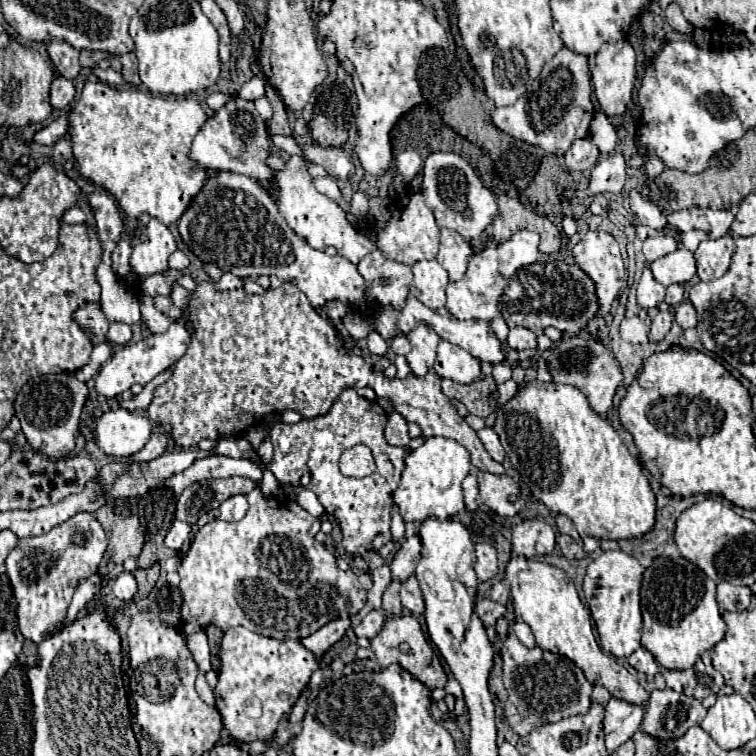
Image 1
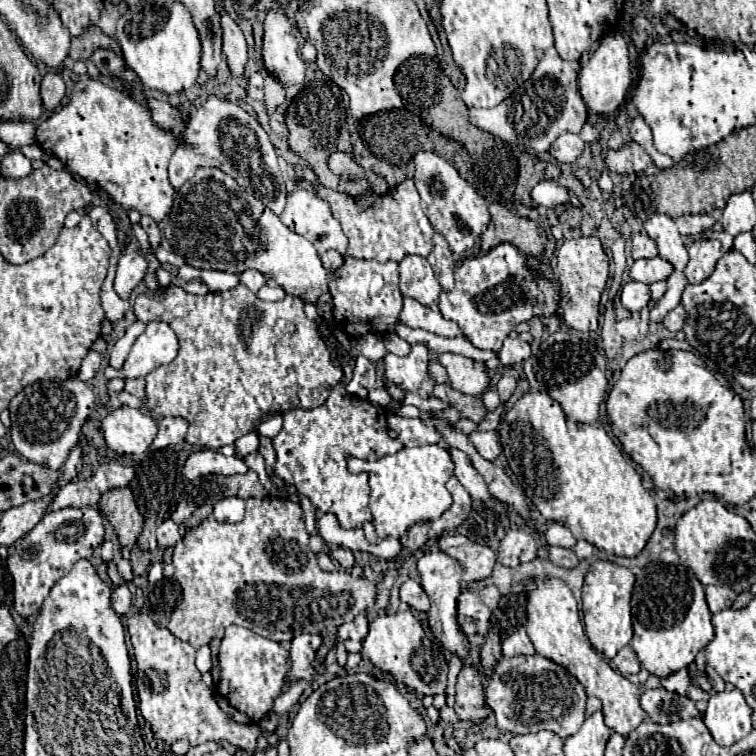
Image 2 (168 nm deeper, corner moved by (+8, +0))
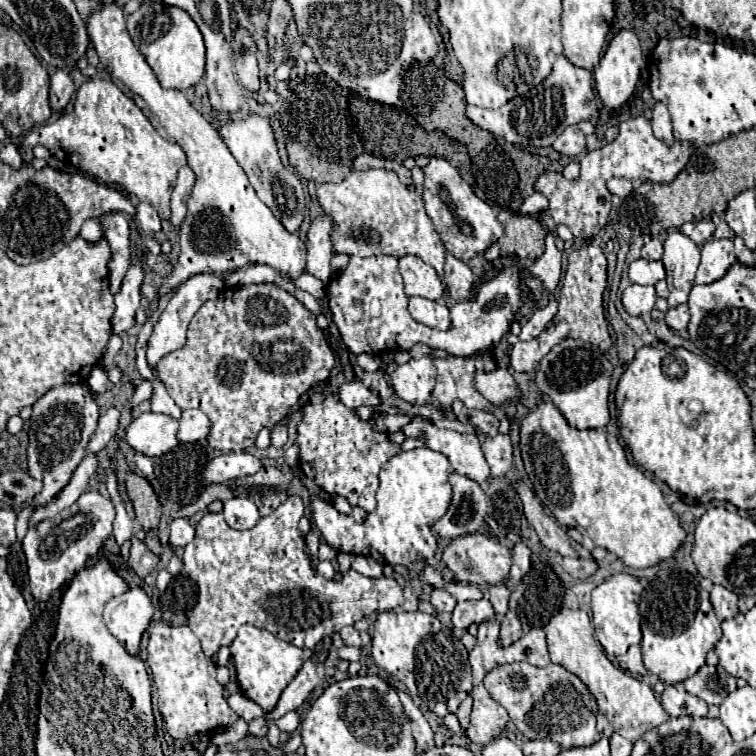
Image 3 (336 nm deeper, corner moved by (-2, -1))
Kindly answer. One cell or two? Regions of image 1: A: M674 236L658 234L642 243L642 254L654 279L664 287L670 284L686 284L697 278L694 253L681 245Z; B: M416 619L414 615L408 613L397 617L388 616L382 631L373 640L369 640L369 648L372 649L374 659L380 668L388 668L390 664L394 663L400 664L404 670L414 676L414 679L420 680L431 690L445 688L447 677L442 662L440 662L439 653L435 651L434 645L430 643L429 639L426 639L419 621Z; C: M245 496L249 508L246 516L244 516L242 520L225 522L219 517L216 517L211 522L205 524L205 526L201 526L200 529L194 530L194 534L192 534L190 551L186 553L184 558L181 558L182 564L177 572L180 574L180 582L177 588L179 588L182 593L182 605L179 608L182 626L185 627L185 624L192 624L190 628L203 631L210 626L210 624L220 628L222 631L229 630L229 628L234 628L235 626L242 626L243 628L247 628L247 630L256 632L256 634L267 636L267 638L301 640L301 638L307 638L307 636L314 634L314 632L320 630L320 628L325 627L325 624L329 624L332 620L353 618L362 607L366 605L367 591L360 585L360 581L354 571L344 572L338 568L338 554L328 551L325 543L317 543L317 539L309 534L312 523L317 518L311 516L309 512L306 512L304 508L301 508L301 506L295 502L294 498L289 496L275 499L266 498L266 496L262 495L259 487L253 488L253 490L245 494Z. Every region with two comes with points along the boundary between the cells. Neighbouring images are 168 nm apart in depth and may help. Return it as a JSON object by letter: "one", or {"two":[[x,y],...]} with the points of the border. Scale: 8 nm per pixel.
{"A":{"two":[[681,246],[654,259],[650,263]]},"B":"one","C":"one"}

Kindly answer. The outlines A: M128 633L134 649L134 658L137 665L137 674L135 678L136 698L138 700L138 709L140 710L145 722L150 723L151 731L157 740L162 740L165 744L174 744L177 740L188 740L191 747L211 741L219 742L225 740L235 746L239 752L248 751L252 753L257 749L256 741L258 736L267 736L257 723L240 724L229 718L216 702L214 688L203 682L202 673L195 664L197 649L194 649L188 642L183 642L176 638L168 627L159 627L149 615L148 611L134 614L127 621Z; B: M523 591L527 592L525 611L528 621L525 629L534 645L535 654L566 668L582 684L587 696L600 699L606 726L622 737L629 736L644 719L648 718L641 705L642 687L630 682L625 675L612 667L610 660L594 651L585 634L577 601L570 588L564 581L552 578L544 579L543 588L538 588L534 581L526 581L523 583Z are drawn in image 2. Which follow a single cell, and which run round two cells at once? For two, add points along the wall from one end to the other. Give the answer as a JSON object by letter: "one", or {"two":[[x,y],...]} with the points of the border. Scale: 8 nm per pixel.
{"A":"one","B":"one"}

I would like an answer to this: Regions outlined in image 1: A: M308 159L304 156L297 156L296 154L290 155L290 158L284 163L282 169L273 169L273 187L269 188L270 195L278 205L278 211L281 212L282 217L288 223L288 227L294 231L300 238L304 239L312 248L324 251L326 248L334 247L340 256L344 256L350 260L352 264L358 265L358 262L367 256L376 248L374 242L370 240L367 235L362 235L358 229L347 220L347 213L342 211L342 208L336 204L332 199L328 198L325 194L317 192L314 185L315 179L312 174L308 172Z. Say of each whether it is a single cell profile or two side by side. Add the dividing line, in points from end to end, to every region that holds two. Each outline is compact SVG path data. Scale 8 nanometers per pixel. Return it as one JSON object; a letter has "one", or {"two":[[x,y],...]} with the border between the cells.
{"A":"one"}

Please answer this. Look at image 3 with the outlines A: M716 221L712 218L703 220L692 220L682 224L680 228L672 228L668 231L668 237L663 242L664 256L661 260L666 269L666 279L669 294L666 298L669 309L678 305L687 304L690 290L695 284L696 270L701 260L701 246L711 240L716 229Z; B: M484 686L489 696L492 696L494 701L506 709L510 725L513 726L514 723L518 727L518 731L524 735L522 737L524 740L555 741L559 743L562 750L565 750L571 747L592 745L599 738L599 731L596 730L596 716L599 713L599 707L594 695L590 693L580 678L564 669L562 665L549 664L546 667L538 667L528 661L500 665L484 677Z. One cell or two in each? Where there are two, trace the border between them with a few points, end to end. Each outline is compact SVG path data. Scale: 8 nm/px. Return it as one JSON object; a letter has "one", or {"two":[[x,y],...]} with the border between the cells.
{"A":{"two":[[679,230],[690,237],[700,246]]},"B":"one"}

